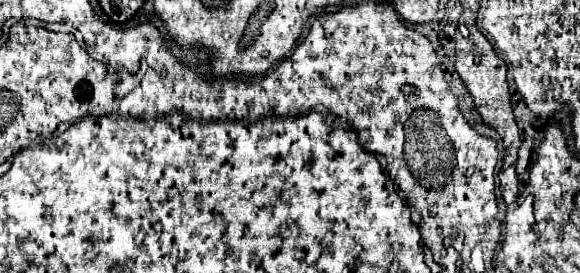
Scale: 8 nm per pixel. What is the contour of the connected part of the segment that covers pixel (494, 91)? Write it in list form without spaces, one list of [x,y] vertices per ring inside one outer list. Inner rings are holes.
[[[465,27],[467,35],[461,33],[461,29],[457,29],[455,33],[455,69],[459,73],[459,77],[463,79],[463,83],[467,85],[469,93],[473,95],[475,107],[481,113],[483,121],[493,127],[495,131],[513,131],[515,119],[513,119],[513,107],[511,107],[511,99],[509,99],[509,89],[507,89],[507,79],[505,79],[505,71],[507,65],[503,59],[497,57],[497,53],[493,51],[493,45],[487,41],[487,37],[477,29],[477,27]]]

